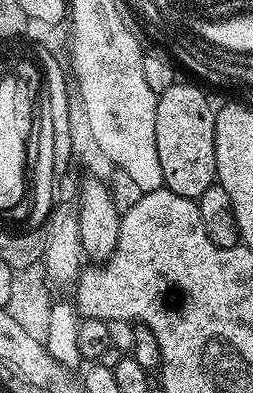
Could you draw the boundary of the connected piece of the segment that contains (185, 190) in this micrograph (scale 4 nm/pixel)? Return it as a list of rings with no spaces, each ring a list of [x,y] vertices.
[[[175,83],[158,94],[156,103],[156,151],[160,155],[162,184],[176,195],[197,198],[216,184],[215,106],[210,106],[201,84]]]

